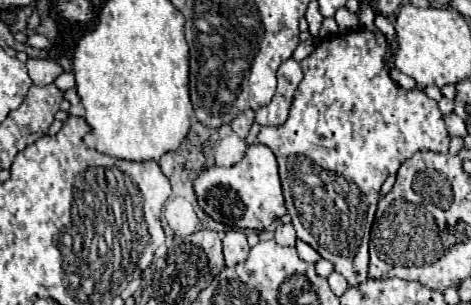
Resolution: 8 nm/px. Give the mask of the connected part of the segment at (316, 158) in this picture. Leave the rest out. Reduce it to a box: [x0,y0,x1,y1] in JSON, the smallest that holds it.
[257,28,449,286]

